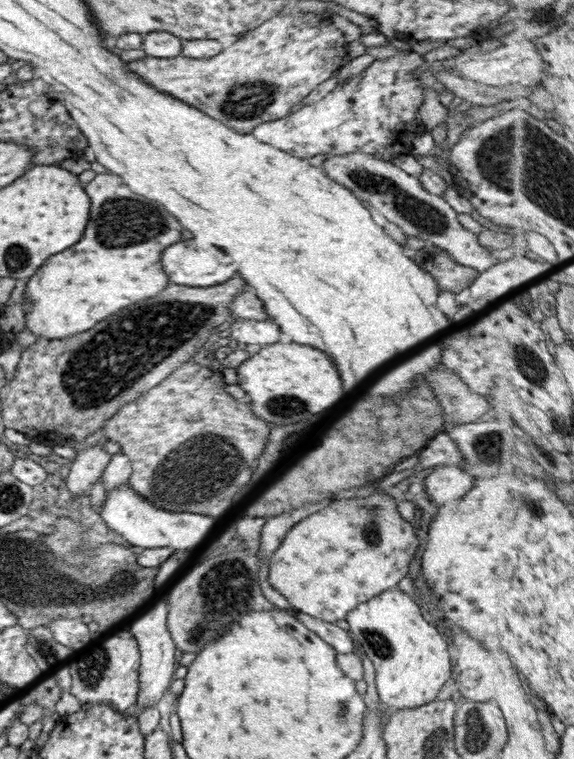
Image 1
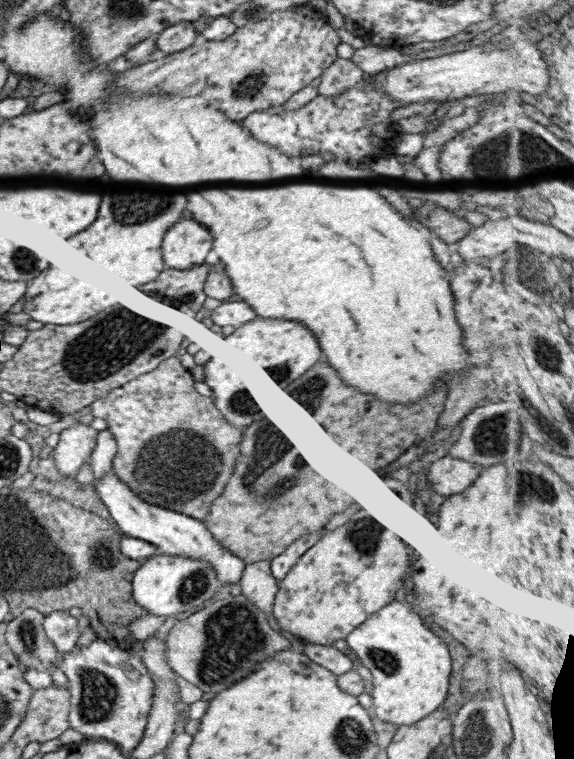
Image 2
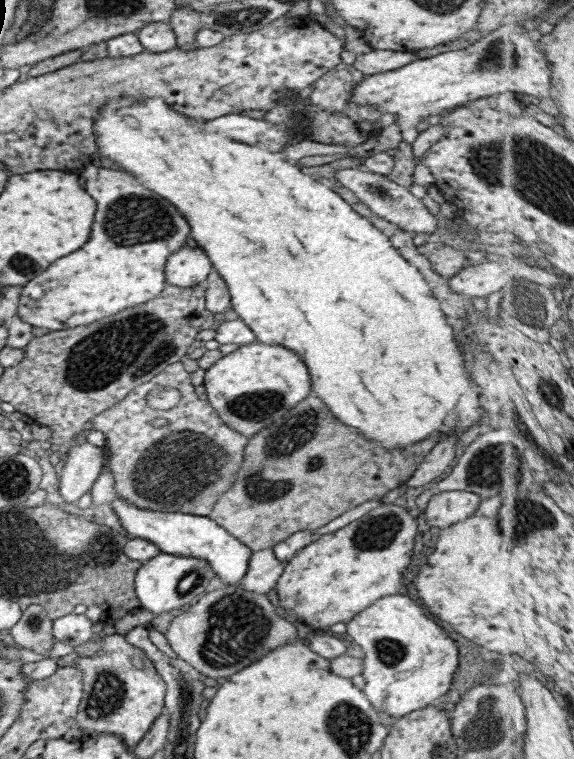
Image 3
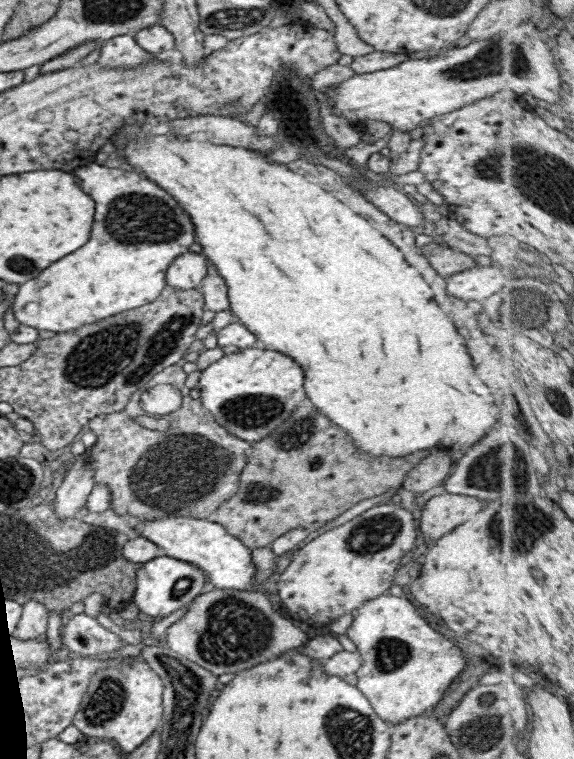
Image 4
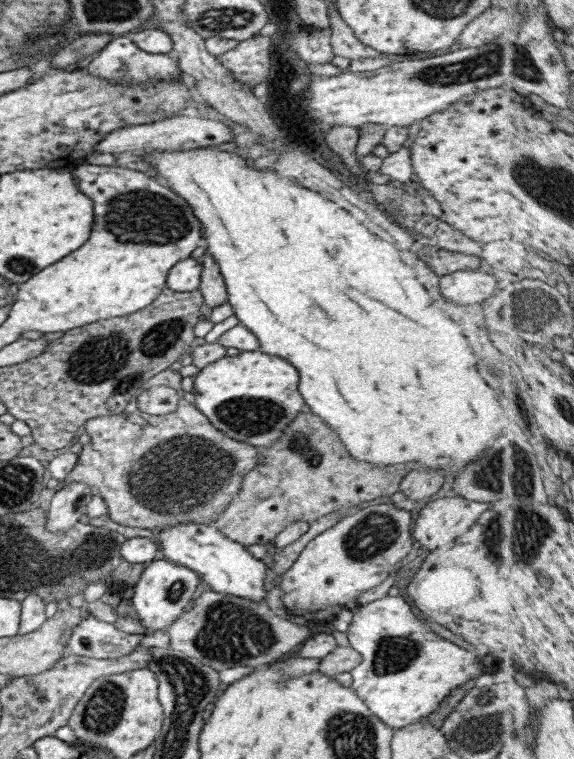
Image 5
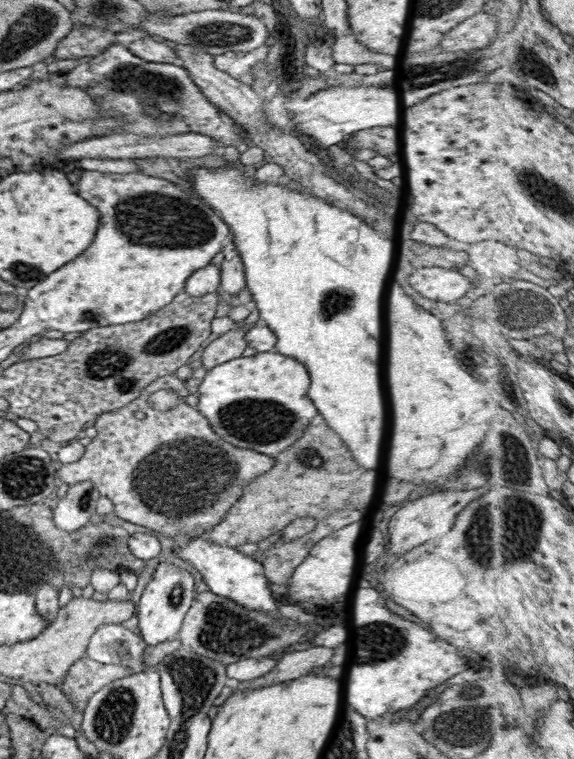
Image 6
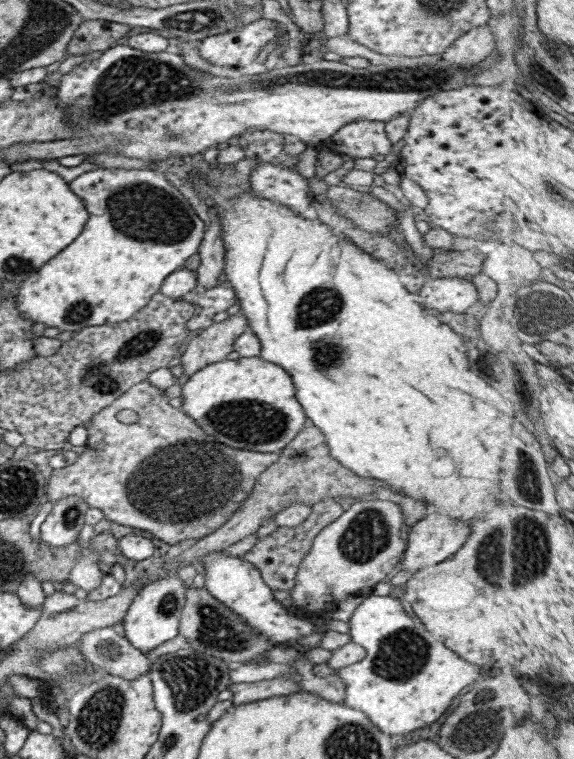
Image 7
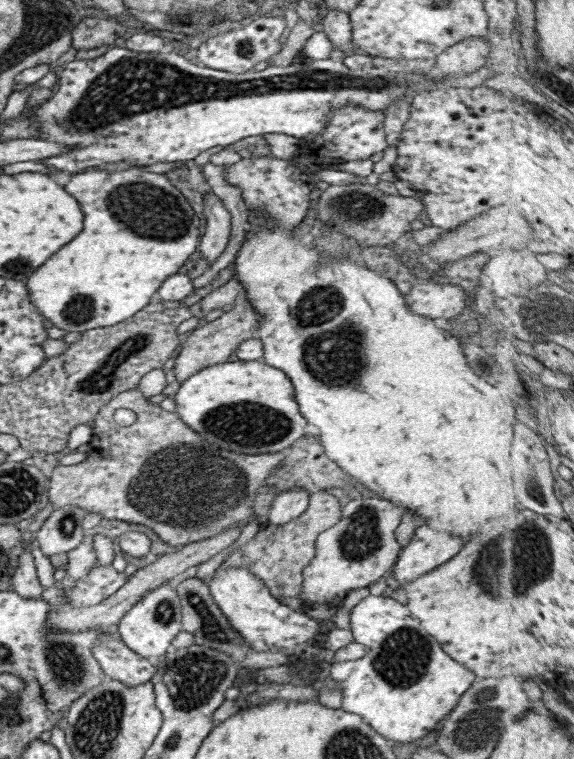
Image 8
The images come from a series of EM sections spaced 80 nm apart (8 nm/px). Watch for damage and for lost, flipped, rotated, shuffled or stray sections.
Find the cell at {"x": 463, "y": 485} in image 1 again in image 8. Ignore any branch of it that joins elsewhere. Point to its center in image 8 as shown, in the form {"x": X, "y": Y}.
{"x": 426, "y": 552}

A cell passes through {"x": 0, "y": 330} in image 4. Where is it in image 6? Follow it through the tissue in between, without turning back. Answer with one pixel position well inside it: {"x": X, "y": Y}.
{"x": 1, "y": 307}

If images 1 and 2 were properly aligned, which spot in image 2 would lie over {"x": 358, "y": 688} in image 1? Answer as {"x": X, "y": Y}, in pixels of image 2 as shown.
{"x": 362, "y": 705}

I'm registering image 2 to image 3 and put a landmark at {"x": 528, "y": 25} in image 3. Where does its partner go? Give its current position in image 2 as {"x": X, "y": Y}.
{"x": 536, "y": 25}

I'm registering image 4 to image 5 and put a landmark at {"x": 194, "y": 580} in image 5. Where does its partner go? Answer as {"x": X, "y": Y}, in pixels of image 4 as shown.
{"x": 194, "y": 580}

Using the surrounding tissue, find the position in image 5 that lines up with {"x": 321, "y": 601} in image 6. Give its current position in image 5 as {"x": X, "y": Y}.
{"x": 313, "y": 604}

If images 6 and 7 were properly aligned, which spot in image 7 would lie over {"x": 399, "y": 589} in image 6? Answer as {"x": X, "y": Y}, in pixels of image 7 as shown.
{"x": 421, "y": 597}

